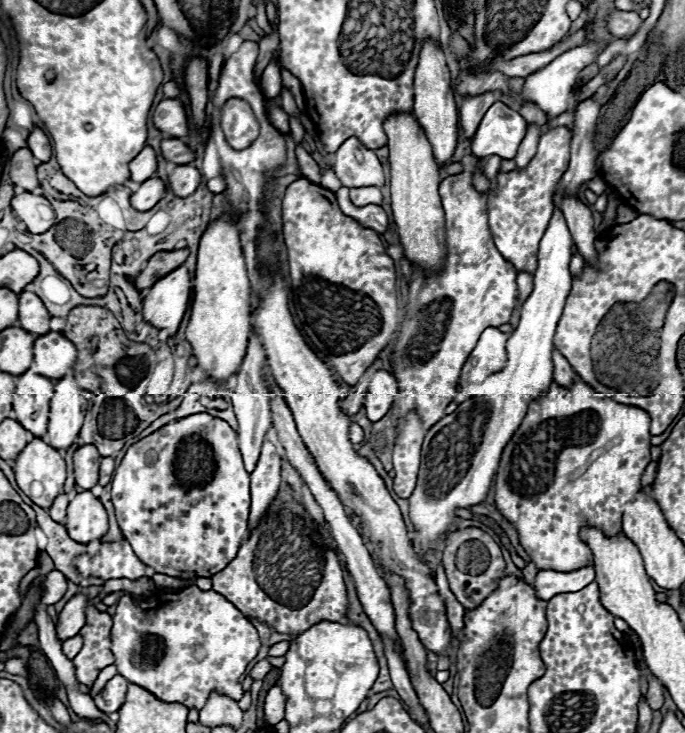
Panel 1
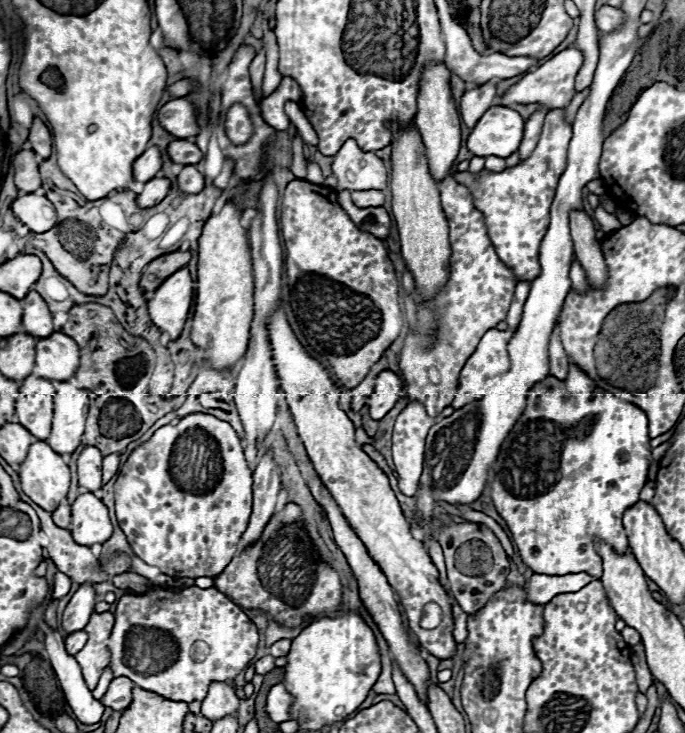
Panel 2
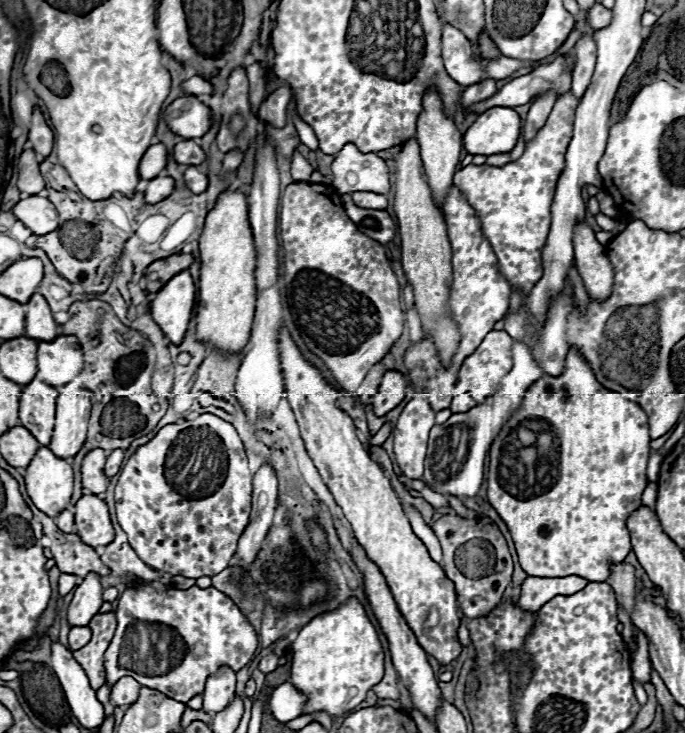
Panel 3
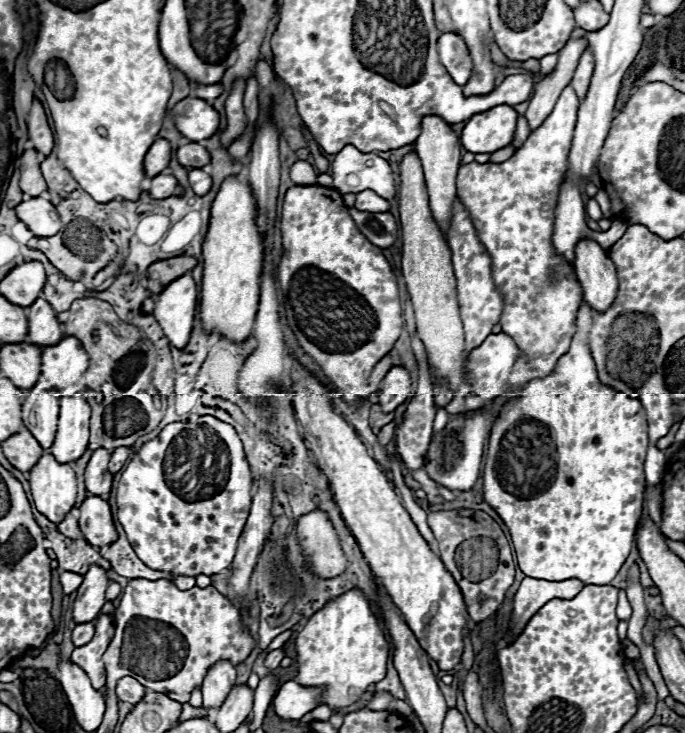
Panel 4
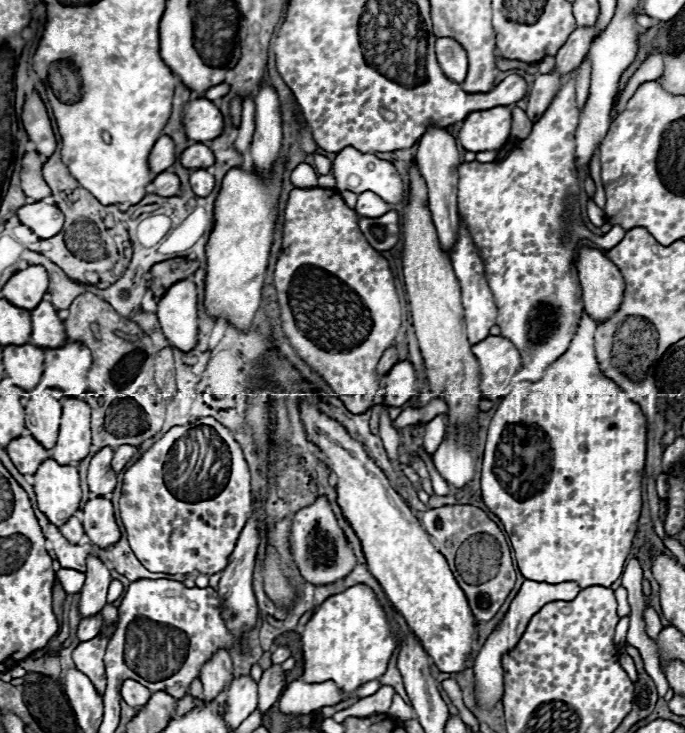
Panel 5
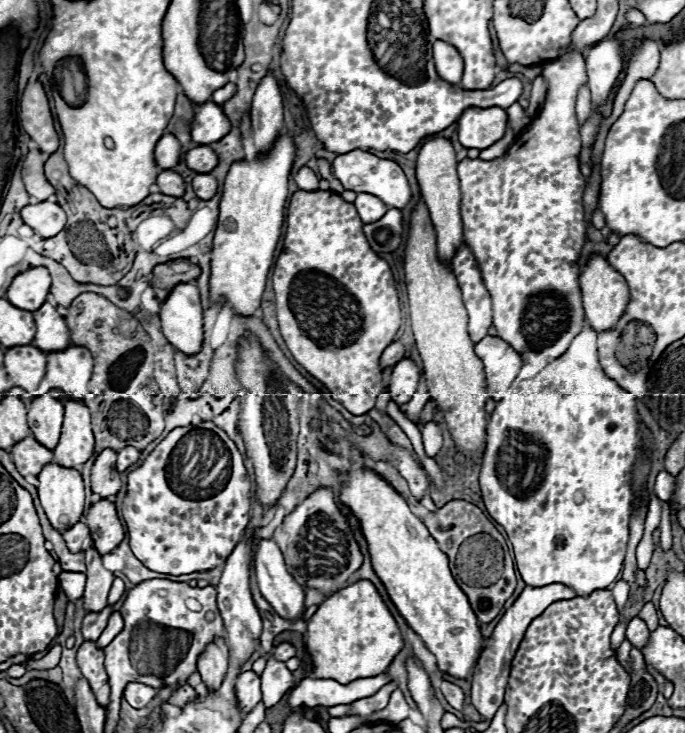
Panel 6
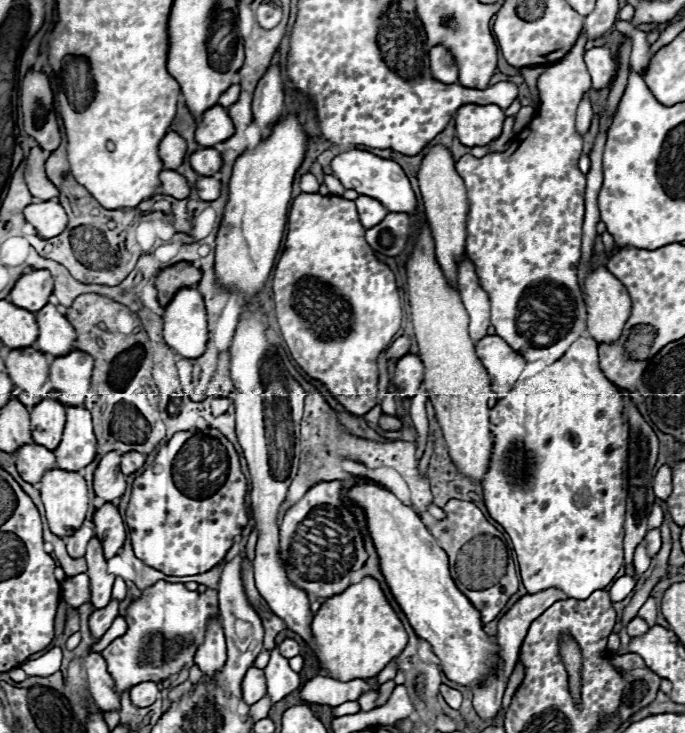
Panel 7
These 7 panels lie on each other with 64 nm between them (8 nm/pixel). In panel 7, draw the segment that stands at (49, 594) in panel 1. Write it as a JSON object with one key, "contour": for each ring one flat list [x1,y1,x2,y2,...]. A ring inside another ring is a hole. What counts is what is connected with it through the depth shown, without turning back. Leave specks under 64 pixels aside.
{"contour":[[86,574,66,578,62,582,62,596,70,608,80,608,90,600,90,578]]}

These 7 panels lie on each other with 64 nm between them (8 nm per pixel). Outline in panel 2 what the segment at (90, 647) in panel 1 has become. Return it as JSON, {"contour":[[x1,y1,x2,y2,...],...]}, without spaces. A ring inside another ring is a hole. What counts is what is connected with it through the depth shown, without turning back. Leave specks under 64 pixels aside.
{"contour":[[94,612,90,616,90,622,86,624,88,632,88,642,86,646,74,656,82,668,82,676,88,684,90,690,96,688,104,668,110,662,110,652,108,652,108,638,114,626,114,614,112,612]]}

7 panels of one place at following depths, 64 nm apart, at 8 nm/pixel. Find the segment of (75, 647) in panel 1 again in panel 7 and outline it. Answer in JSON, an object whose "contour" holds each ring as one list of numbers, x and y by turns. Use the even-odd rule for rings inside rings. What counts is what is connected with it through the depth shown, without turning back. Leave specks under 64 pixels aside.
{"contour":[[112,600,106,608,100,608,100,610,94,610,92,612,92,616,90,616,90,620,88,620,88,624,90,624,90,632,94,634,94,636,104,636,104,632,112,626,112,622,114,622,114,618,118,616,118,600]]}

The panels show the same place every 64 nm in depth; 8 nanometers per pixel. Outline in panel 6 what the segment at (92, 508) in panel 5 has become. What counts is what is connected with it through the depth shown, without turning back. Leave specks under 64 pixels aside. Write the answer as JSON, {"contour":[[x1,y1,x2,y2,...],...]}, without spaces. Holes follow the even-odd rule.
{"contour":[[100,500,90,506,86,524,100,554,110,554,124,540,124,528,116,514,116,506,108,500]]}

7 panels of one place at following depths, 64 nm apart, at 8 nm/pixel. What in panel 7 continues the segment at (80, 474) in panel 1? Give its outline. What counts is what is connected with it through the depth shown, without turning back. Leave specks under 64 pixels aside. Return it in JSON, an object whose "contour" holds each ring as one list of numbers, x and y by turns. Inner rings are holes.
{"contour":[[108,452,94,472,94,492,106,502,118,500,126,492,126,476,120,472,120,454]]}

